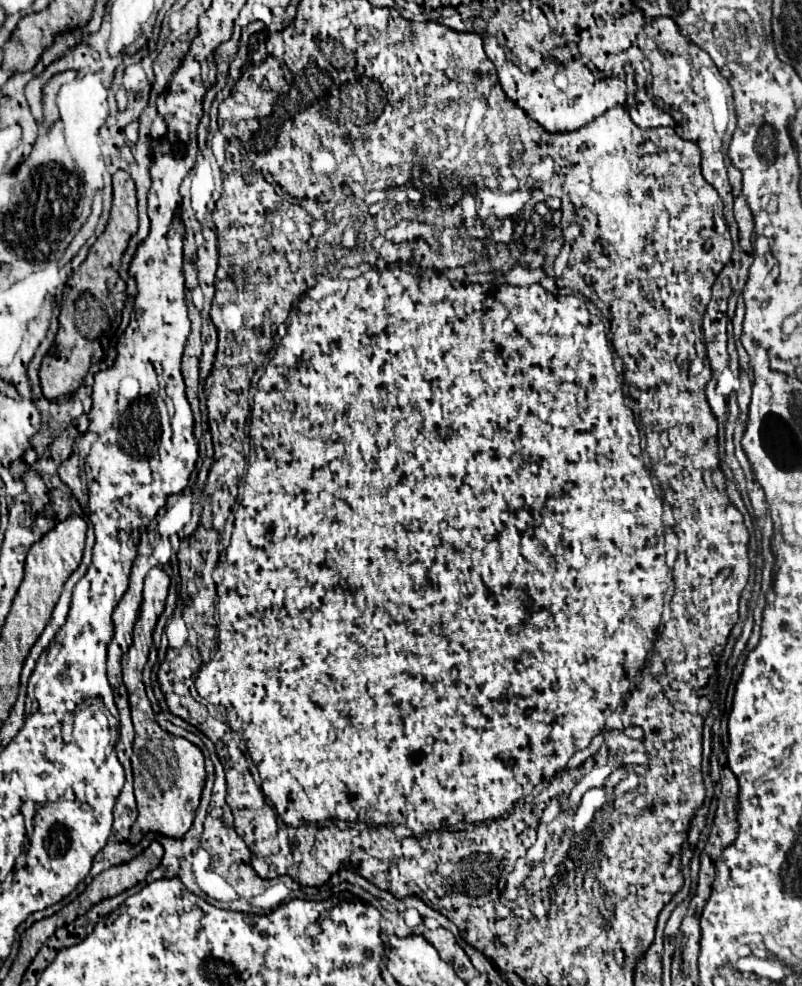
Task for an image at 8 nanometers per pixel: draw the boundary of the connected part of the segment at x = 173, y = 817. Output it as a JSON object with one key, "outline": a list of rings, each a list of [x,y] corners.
{"outline":[[[152,568],[144,578],[144,594],[140,604],[140,614],[134,626],[134,642],[130,650],[122,659],[123,683],[126,684],[130,710],[132,710],[132,722],[136,730],[134,738],[134,754],[132,754],[132,772],[134,772],[134,794],[138,802],[138,818],[132,824],[130,842],[138,844],[138,840],[154,830],[164,836],[180,838],[188,832],[194,820],[194,812],[200,802],[200,794],[206,782],[206,770],[204,770],[204,756],[198,746],[188,742],[186,738],[174,736],[166,730],[162,730],[154,718],[154,712],[150,708],[150,700],[144,690],[142,682],[142,670],[148,660],[148,648],[152,644],[152,632],[156,626],[158,616],[164,610],[166,594],[168,594],[170,578],[162,568]]]}

